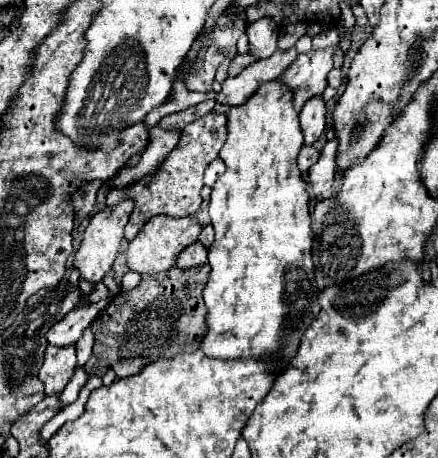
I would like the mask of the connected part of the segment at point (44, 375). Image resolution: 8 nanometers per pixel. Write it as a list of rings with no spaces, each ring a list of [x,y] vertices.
[[[47,346],[45,360],[39,370],[39,380],[45,384],[45,394],[61,394],[77,366],[75,346]]]

